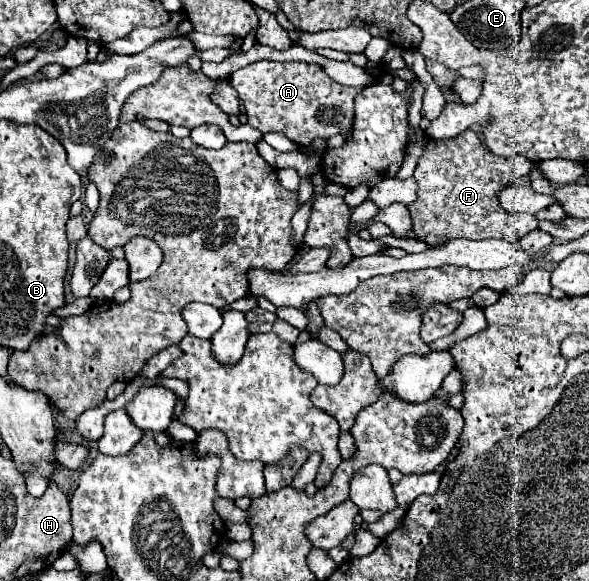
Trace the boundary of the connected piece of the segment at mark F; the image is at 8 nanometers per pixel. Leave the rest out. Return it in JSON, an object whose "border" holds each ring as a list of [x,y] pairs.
{"border":[[[466,129],[454,139],[430,139],[426,153],[420,157],[414,177],[418,181],[418,201],[410,205],[410,217],[418,239],[430,247],[442,245],[450,239],[506,239],[518,243],[526,233],[538,227],[534,215],[514,215],[498,205],[496,193],[504,185],[516,183],[522,171],[530,171],[526,157],[516,157],[514,167],[510,159],[498,157],[486,149],[472,129]]]}

